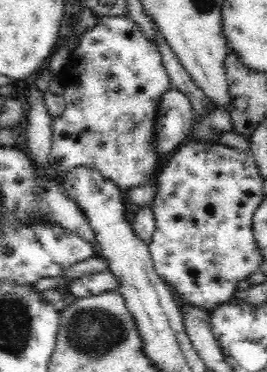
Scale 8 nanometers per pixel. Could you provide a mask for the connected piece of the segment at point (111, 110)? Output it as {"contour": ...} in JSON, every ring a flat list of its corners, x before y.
{"contour":[[102,16,100,21,86,29,82,32,82,35,78,37,76,41,76,47,70,50,69,61,61,69,59,75,59,80,64,84,64,101,66,102,66,110,61,117,53,119,51,121,51,129,54,130,52,133,52,144,50,157,50,166,53,168,55,174,66,173,66,171,74,170,78,167,86,167,87,169,96,170,103,176,104,179,112,182,118,189,122,190,124,193,128,191,129,188,142,186,142,183,150,183,151,179,157,178,154,173,158,161,160,159,160,154,156,152,156,119,157,119,157,109,158,103,160,103,162,97,171,89,169,76,163,67,161,61,161,54,154,46,154,43,150,42,145,33,138,28,138,25,130,16,127,18,113,17,113,16]]}

